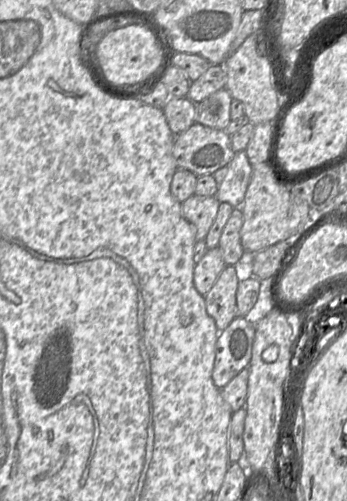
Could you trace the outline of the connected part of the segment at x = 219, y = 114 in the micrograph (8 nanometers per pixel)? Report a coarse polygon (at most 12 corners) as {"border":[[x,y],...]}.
{"border":[[223,88],[195,103],[195,122],[225,130],[232,100]]}

